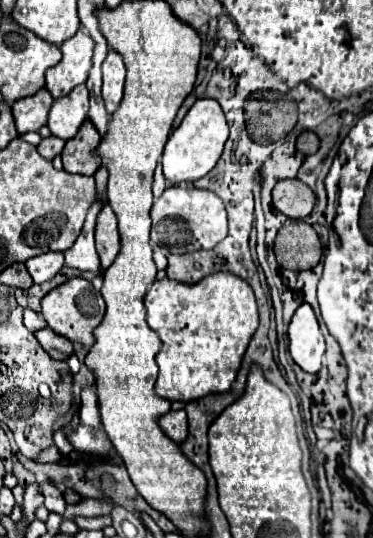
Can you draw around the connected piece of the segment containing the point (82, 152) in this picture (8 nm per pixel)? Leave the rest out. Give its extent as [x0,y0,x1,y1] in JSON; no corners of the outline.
[62,120,102,176]

